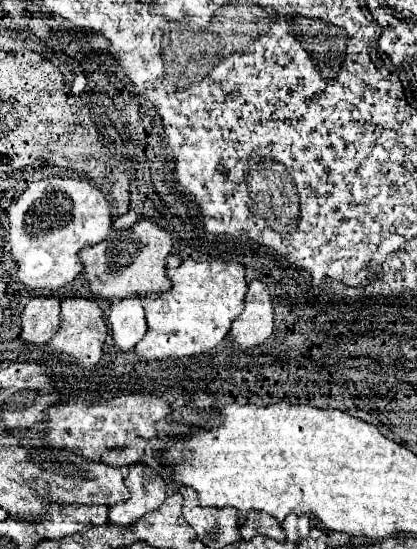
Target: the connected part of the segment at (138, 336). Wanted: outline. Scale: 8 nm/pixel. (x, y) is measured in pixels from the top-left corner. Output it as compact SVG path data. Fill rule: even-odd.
M138 296L112 304L108 320L112 324L114 346L122 352L132 350L146 334L144 308L142 308L142 300Z

